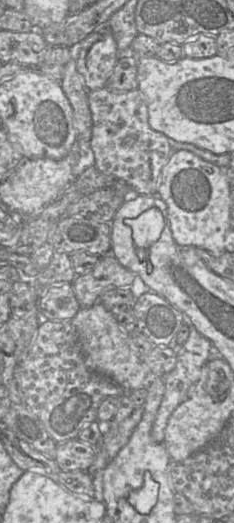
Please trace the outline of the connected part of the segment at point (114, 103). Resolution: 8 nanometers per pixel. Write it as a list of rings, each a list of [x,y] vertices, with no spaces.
[[[107,86],[88,91],[92,116],[91,149],[95,167],[130,187],[134,195],[157,194],[163,167],[171,157],[169,138],[153,130],[148,122],[148,107],[138,89],[113,91]]]

